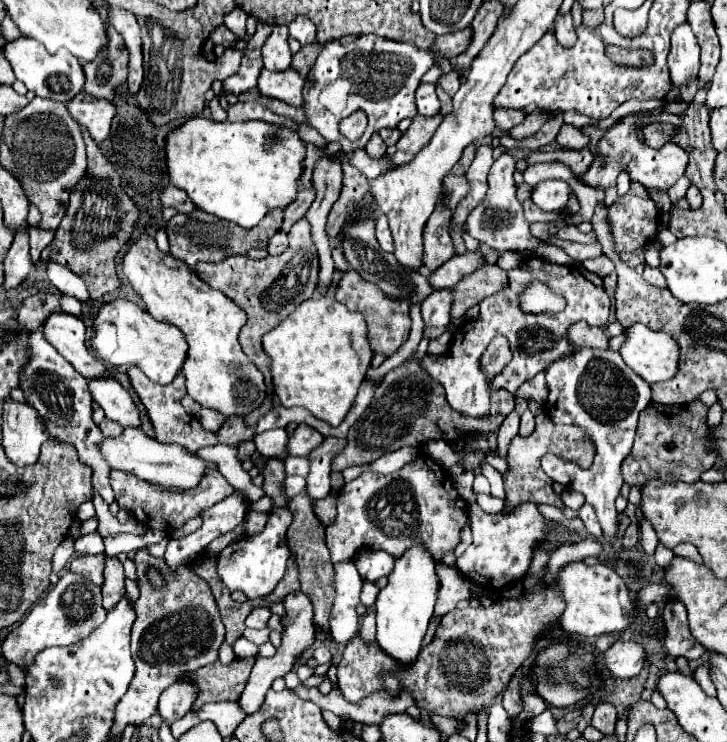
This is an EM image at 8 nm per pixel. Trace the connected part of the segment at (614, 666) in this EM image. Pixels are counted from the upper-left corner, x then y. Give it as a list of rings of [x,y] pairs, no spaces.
[[[616,641],[602,657],[604,667],[610,671],[612,677],[616,679],[628,679],[634,677],[642,671],[646,663],[646,651],[640,643],[624,643]]]

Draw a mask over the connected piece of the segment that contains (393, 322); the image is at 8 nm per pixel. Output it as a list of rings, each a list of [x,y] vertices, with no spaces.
[[[346,271],[336,287],[336,299],[348,307],[348,311],[362,313],[368,327],[368,341],[374,353],[380,353],[384,357],[392,357],[410,335],[410,315],[408,315],[408,303],[406,301],[392,301],[388,299],[374,283],[368,283],[366,279],[360,279],[356,271]]]

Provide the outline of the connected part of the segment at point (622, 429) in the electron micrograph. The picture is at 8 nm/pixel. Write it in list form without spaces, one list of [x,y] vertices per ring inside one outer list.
[[[576,347],[572,355],[556,359],[546,371],[548,383],[548,401],[546,413],[556,425],[578,425],[590,437],[596,447],[594,463],[588,469],[578,467],[572,461],[564,461],[556,455],[542,457],[542,469],[550,479],[565,487],[574,489],[594,505],[598,521],[604,531],[604,541],[612,545],[616,539],[616,507],[614,501],[620,495],[622,473],[620,465],[632,449],[638,413],[650,403],[650,385],[638,377],[618,353],[600,351],[592,347]]]

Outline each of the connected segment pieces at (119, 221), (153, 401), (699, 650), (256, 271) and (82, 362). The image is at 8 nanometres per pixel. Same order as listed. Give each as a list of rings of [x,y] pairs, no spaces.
[[[82,129],[82,133],[88,149],[88,169],[70,193],[68,211],[60,227],[56,229],[56,247],[52,249],[50,259],[78,273],[84,281],[88,281],[90,297],[100,299],[102,295],[120,287],[114,255],[130,239],[132,225],[138,219],[138,209],[134,201],[122,191],[120,175],[116,173],[112,163],[102,155],[88,131]]]
[[[130,367],[128,369],[128,377],[130,377],[130,383],[136,391],[136,395],[140,397],[142,405],[146,407],[146,413],[148,413],[148,419],[154,427],[154,433],[156,433],[156,439],[160,443],[178,443],[182,445],[186,451],[198,451],[200,447],[206,447],[206,445],[216,445],[218,439],[212,431],[206,431],[202,427],[202,423],[196,419],[196,417],[190,417],[186,413],[186,409],[182,407],[182,397],[186,395],[186,387],[184,387],[184,373],[180,371],[176,375],[176,379],[168,385],[158,385],[158,383],[152,383],[138,367]]]
[[[670,599],[662,611],[664,619],[664,647],[668,655],[672,657],[686,657],[686,659],[698,659],[702,657],[708,649],[696,643],[688,629],[688,619],[686,619],[686,607],[678,599]]]
[[[300,219],[288,233],[290,247],[286,253],[278,257],[266,257],[266,259],[250,259],[248,255],[234,255],[224,259],[222,263],[198,263],[194,267],[196,275],[200,275],[202,281],[206,281],[212,289],[222,291],[228,295],[236,305],[240,305],[248,321],[240,331],[240,345],[244,353],[250,357],[252,363],[262,371],[266,381],[266,399],[272,399],[272,375],[270,375],[270,359],[262,349],[262,335],[276,327],[282,319],[286,319],[302,301],[310,299],[314,295],[316,283],[318,283],[318,255],[310,239],[310,223],[306,219]]]
[[[52,313],[42,327],[46,341],[86,379],[96,379],[100,375],[110,375],[108,367],[96,361],[84,341],[84,321],[70,313]]]

